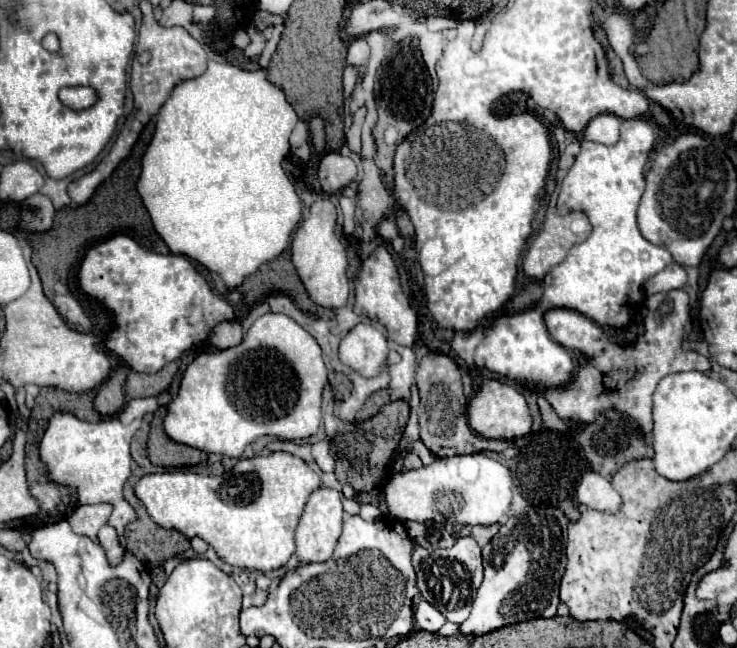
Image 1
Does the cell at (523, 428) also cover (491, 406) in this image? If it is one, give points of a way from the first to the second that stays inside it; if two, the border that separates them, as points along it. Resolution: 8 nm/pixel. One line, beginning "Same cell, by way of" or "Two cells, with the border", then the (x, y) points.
Same cell, by way of (503, 423)

